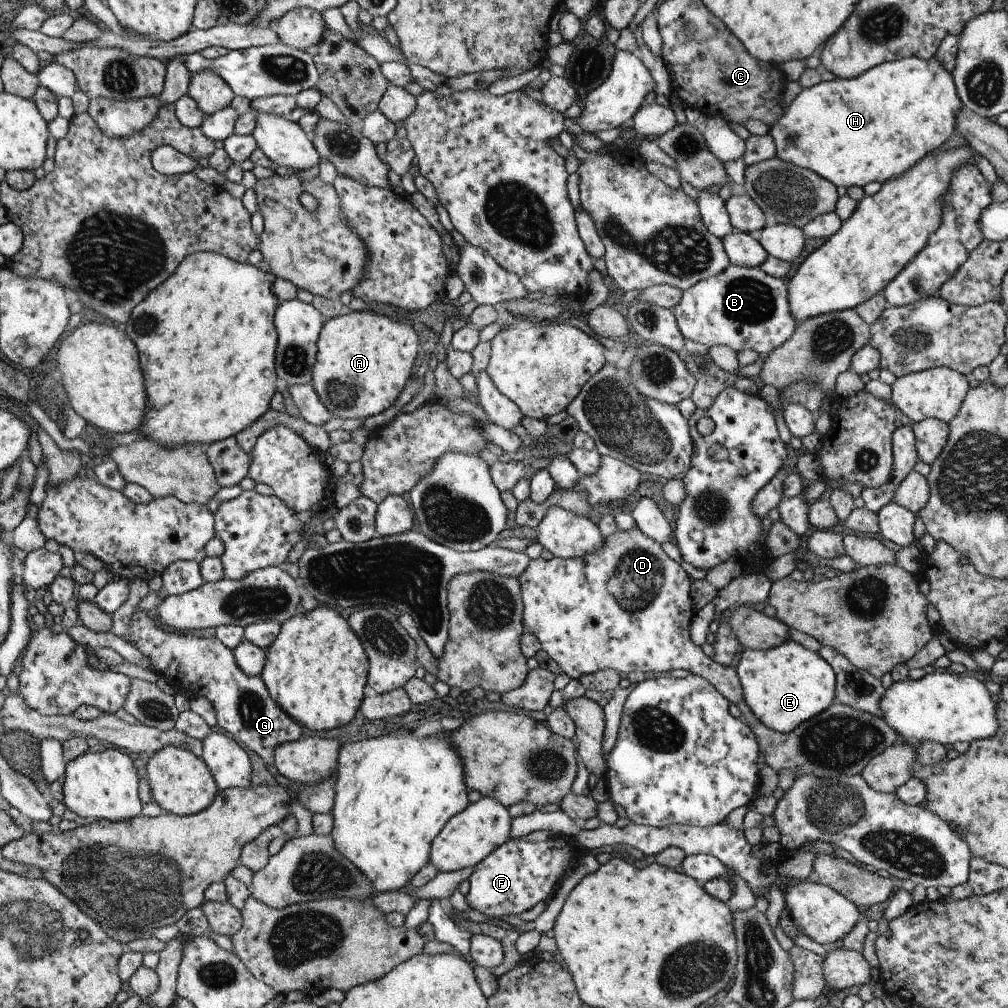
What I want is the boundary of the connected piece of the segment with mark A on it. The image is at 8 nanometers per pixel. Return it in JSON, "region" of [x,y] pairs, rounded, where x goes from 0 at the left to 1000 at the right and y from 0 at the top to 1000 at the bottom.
{"region":[[[349,309],[323,318],[308,381],[330,414],[364,416],[384,408],[409,371],[417,339],[411,325],[371,310]]]}

